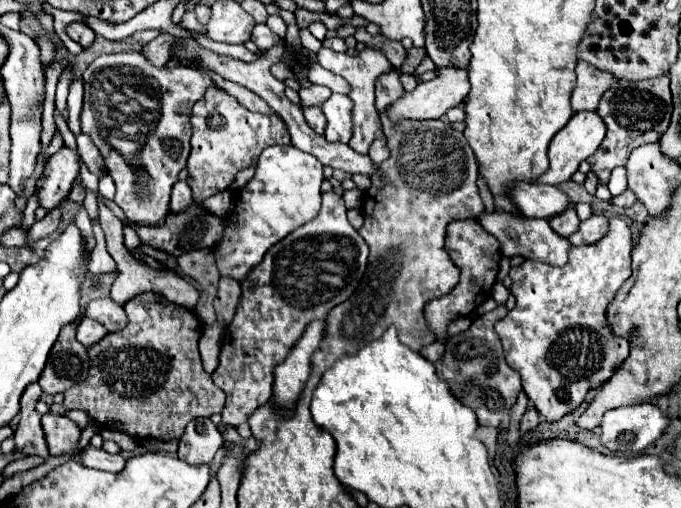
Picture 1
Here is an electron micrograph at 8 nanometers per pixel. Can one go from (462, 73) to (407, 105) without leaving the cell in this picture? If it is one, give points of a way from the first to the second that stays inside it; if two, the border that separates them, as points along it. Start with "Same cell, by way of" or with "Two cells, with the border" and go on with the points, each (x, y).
Same cell, by way of (420, 104)

